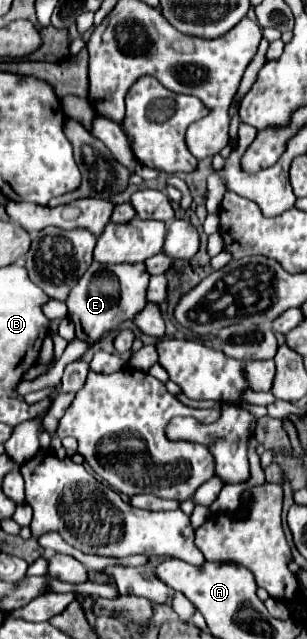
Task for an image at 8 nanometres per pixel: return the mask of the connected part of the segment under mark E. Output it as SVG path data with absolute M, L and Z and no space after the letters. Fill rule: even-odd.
M93 262L87 268L87 272L79 278L77 286L69 292L69 298L65 300L69 308L69 318L75 324L75 336L93 346L103 334L139 314L147 302L145 300L147 284L149 284L149 274L141 262L139 264ZM115 278L117 278L117 288L115 288Z

